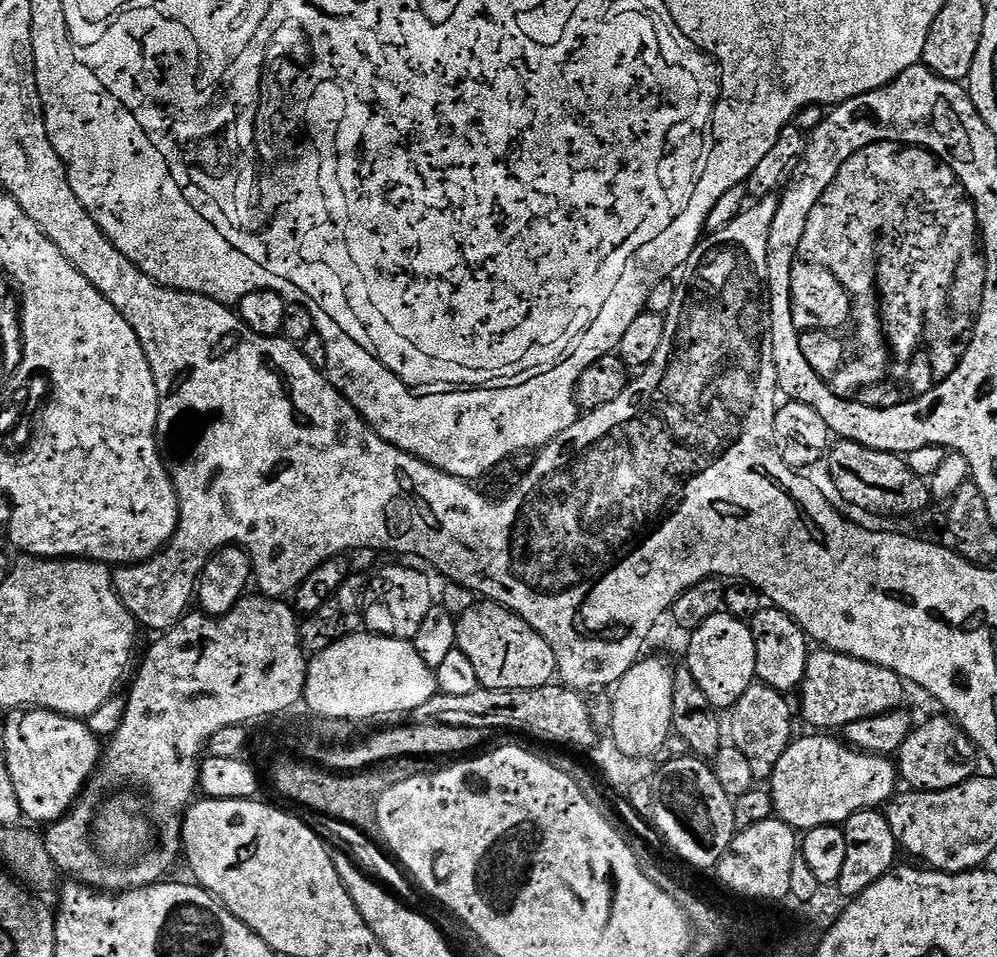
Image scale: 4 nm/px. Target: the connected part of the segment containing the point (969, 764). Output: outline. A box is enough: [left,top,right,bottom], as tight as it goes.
[898,714,978,792]

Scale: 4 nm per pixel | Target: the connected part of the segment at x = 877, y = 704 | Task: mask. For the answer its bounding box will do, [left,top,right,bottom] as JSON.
[798,650,902,730]

